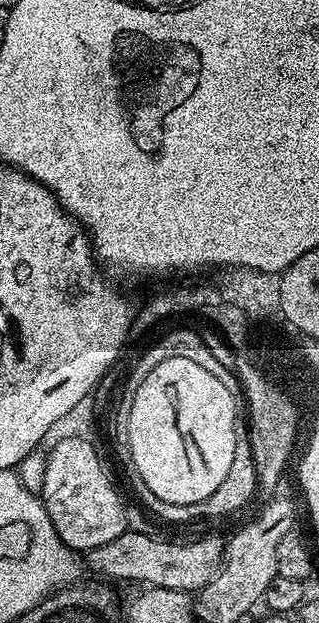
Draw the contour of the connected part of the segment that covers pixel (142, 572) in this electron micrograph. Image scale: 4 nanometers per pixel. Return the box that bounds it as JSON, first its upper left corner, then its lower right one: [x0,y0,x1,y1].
[84,528,224,592]

